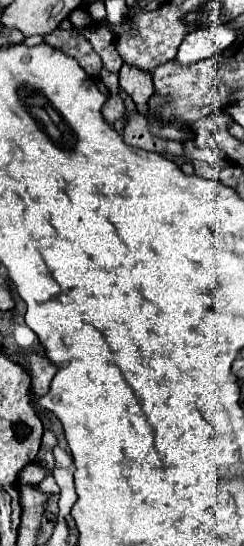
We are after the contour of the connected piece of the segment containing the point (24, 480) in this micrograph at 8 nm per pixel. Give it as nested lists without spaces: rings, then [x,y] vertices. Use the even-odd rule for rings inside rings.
[[[27,463],[27,467],[23,467],[23,471],[19,471],[17,475],[17,483],[19,485],[39,485],[45,477],[47,477],[47,471],[43,471],[43,467],[39,467],[37,463]]]

